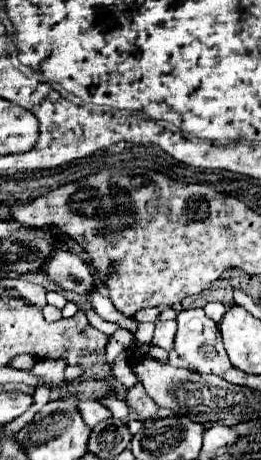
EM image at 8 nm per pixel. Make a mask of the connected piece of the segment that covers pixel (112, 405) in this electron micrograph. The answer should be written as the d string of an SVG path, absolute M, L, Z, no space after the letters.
M107 398L107 400L103 400L103 404L109 406L109 410L113 412L113 418L117 418L117 420L127 420L129 418L129 406L127 406L125 400Z

